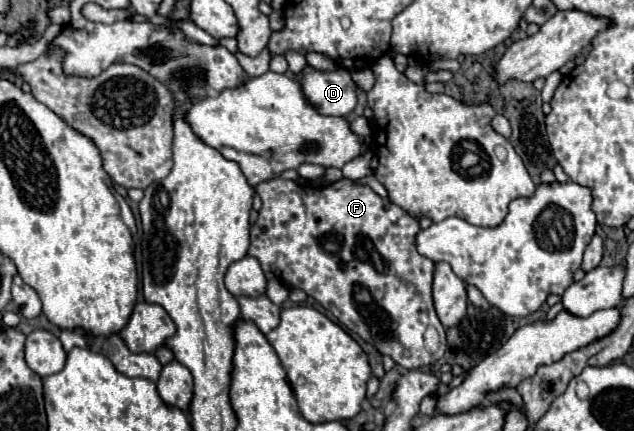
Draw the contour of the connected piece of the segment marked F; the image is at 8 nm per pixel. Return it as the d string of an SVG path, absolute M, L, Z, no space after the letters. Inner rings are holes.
M277 178L269 180L269 184L259 184L257 194L263 206L251 226L249 256L257 258L261 268L263 262L267 262L269 270L289 288L299 288L307 296L313 296L347 330L359 334L365 342L373 344L381 354L391 356L407 370L423 368L447 350L445 328L433 310L431 282L435 264L417 252L415 236L421 228L413 216L375 194L369 186L351 184L347 178L321 188L303 188L297 182ZM429 324L435 326L441 340L439 350L433 354L427 352L423 344L423 334Z

